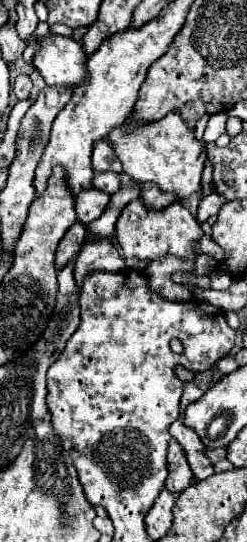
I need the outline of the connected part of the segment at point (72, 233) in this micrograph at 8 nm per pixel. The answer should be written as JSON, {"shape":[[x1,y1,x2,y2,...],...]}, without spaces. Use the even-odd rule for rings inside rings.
{"shape":[[75,221,75,223,69,227,69,231,65,233,65,237,61,239,61,243,59,243,59,247,57,247,57,257,55,257,57,269,61,269,63,265,71,263,71,261,77,257,81,245,83,245,83,241,85,241,85,235,87,235,87,227,85,227,81,221]]}

